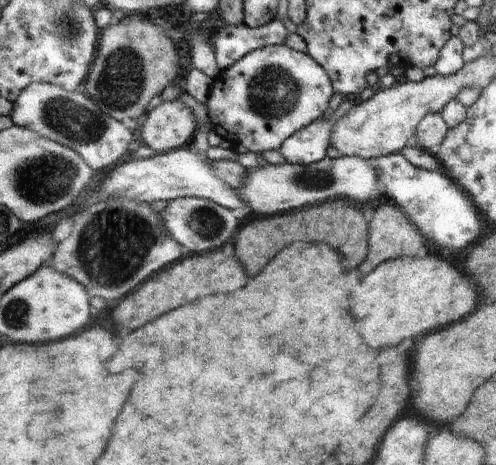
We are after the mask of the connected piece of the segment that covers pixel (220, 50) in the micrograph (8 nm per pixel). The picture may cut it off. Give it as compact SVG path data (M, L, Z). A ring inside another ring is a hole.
M277 18L259 27L227 24L215 36L215 51L223 71L246 53L268 45L283 45L288 30Z

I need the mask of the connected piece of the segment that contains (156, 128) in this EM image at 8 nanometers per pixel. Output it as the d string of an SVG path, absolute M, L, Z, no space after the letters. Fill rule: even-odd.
M178 98L164 101L146 115L139 137L144 144L164 154L190 146L199 129L193 108Z

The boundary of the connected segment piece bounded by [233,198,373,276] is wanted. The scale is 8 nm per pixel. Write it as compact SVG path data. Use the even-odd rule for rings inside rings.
M332 198L325 200L323 203L313 204L311 207L304 207L299 212L288 212L288 214L256 218L250 224L240 228L240 232L237 232L236 240L233 242L236 245L233 256L239 261L242 260L242 264L248 258L246 268L248 268L248 274L254 276L254 274L260 274L262 268L266 266L266 262L270 262L284 248L292 246L292 244L304 245L309 244L311 241L324 241L334 248L338 248L340 252L344 252L344 260L348 262L348 268L360 268L360 262L371 254L371 224L369 220L372 218L372 214L373 211L369 211L366 206L363 208L360 203Z

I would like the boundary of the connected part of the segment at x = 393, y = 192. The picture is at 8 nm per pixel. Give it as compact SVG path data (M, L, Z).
M400 153L378 157L371 161L378 170L382 191L403 209L406 216L430 242L434 240L440 246L462 250L478 236L480 224L474 210L468 204L473 200L444 171L430 172L418 168Z

